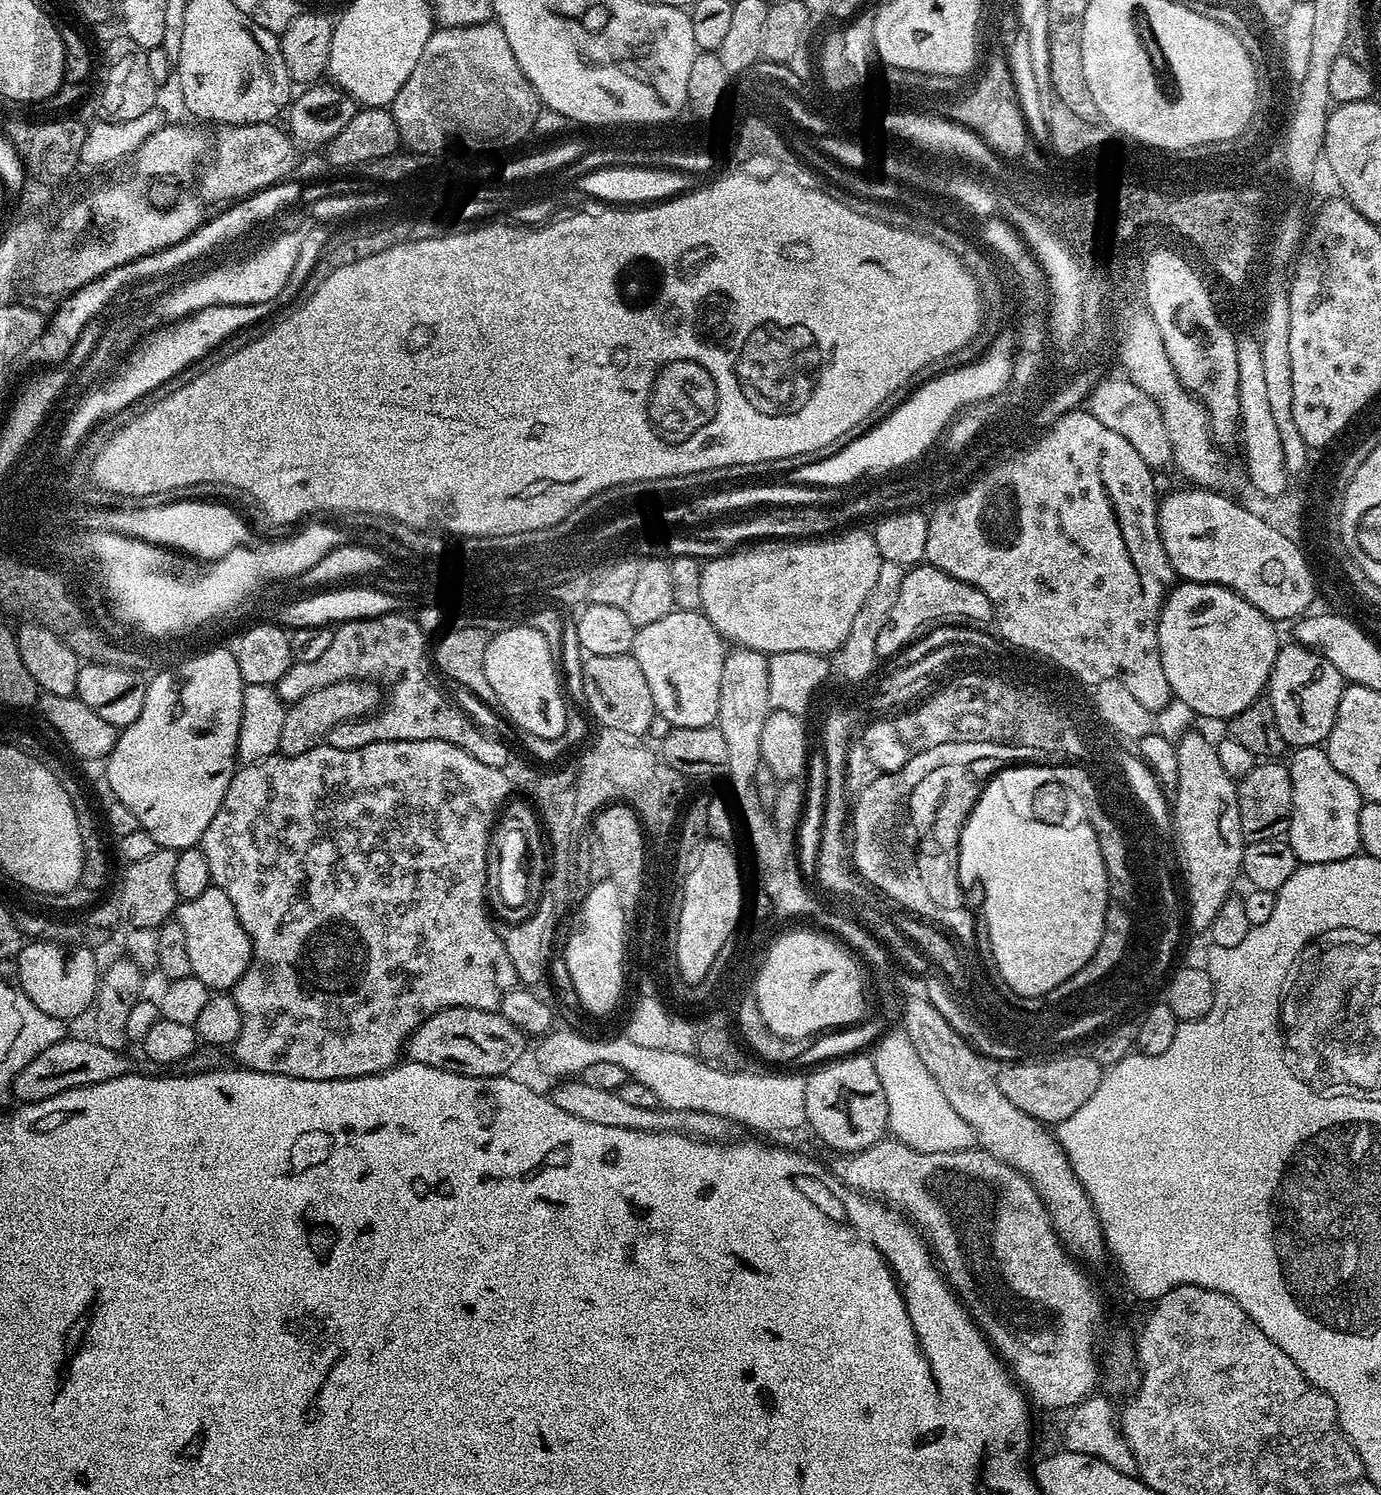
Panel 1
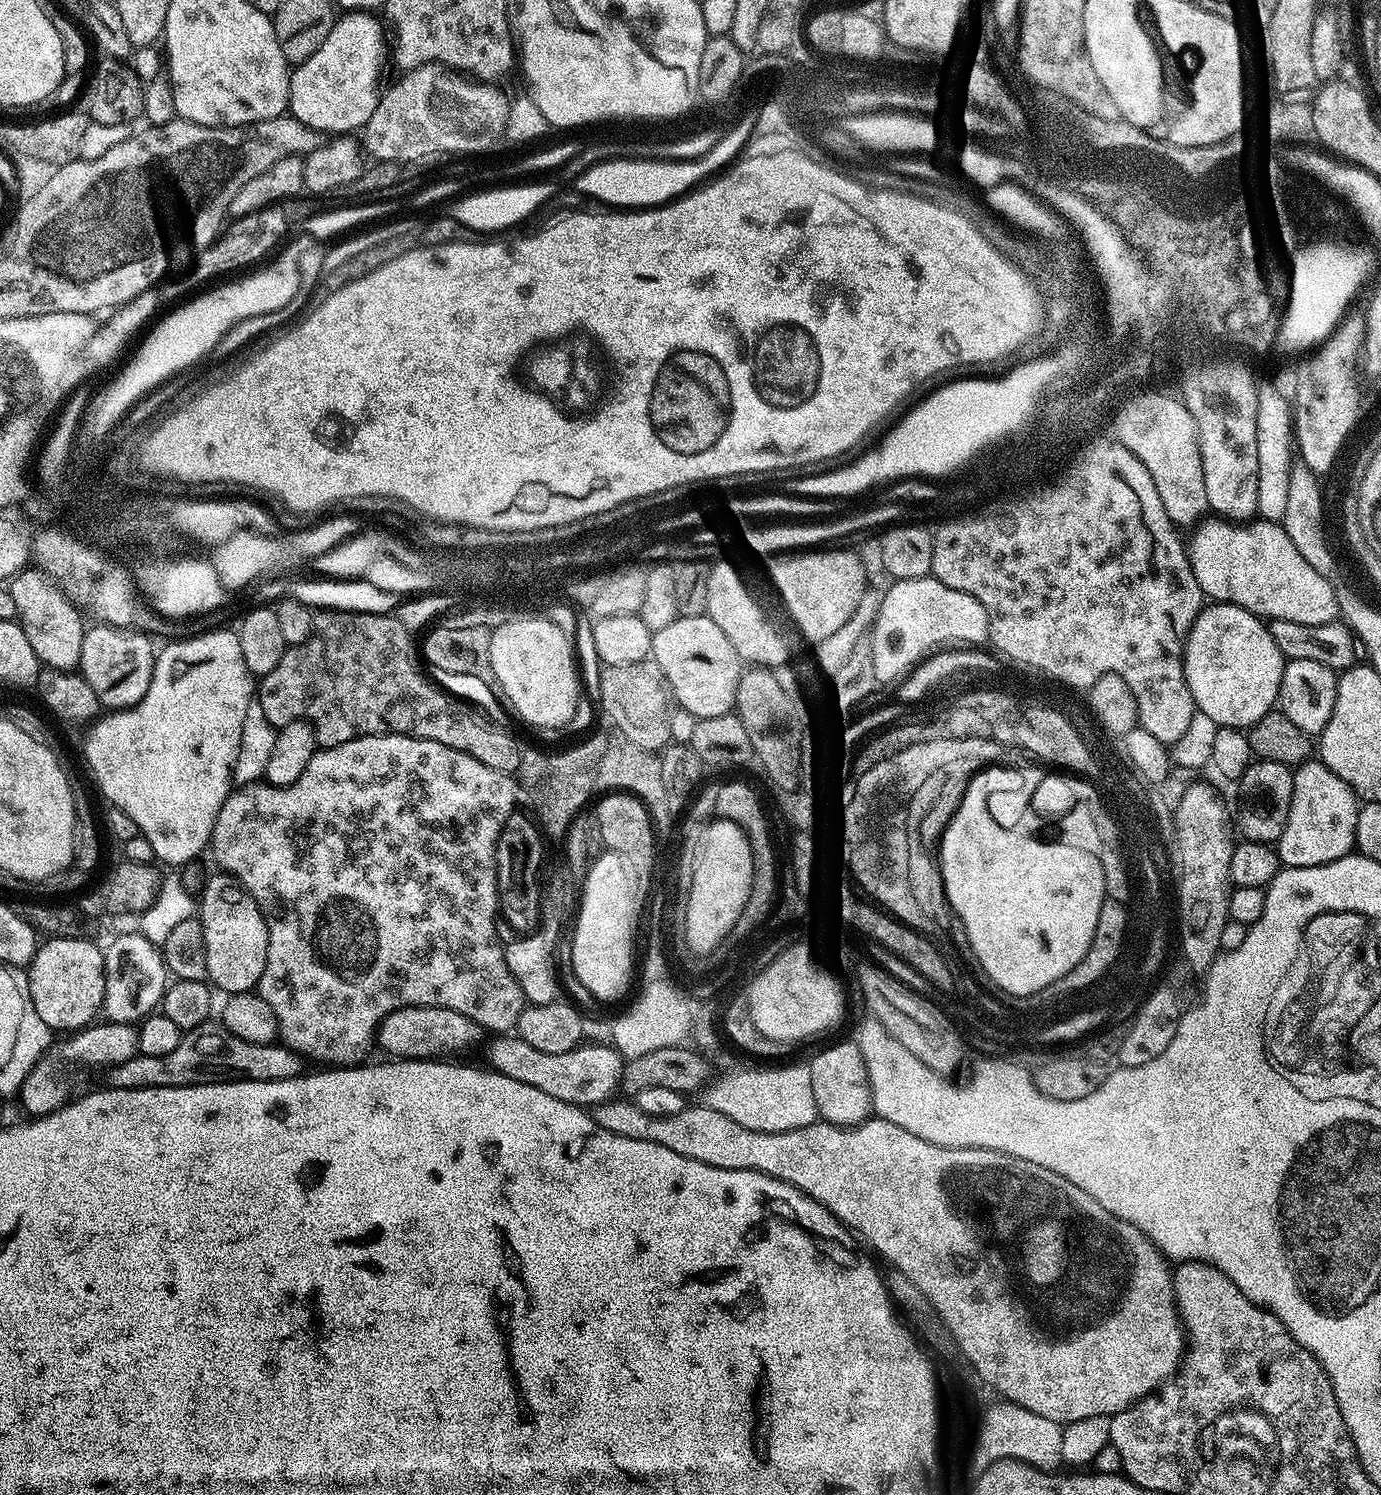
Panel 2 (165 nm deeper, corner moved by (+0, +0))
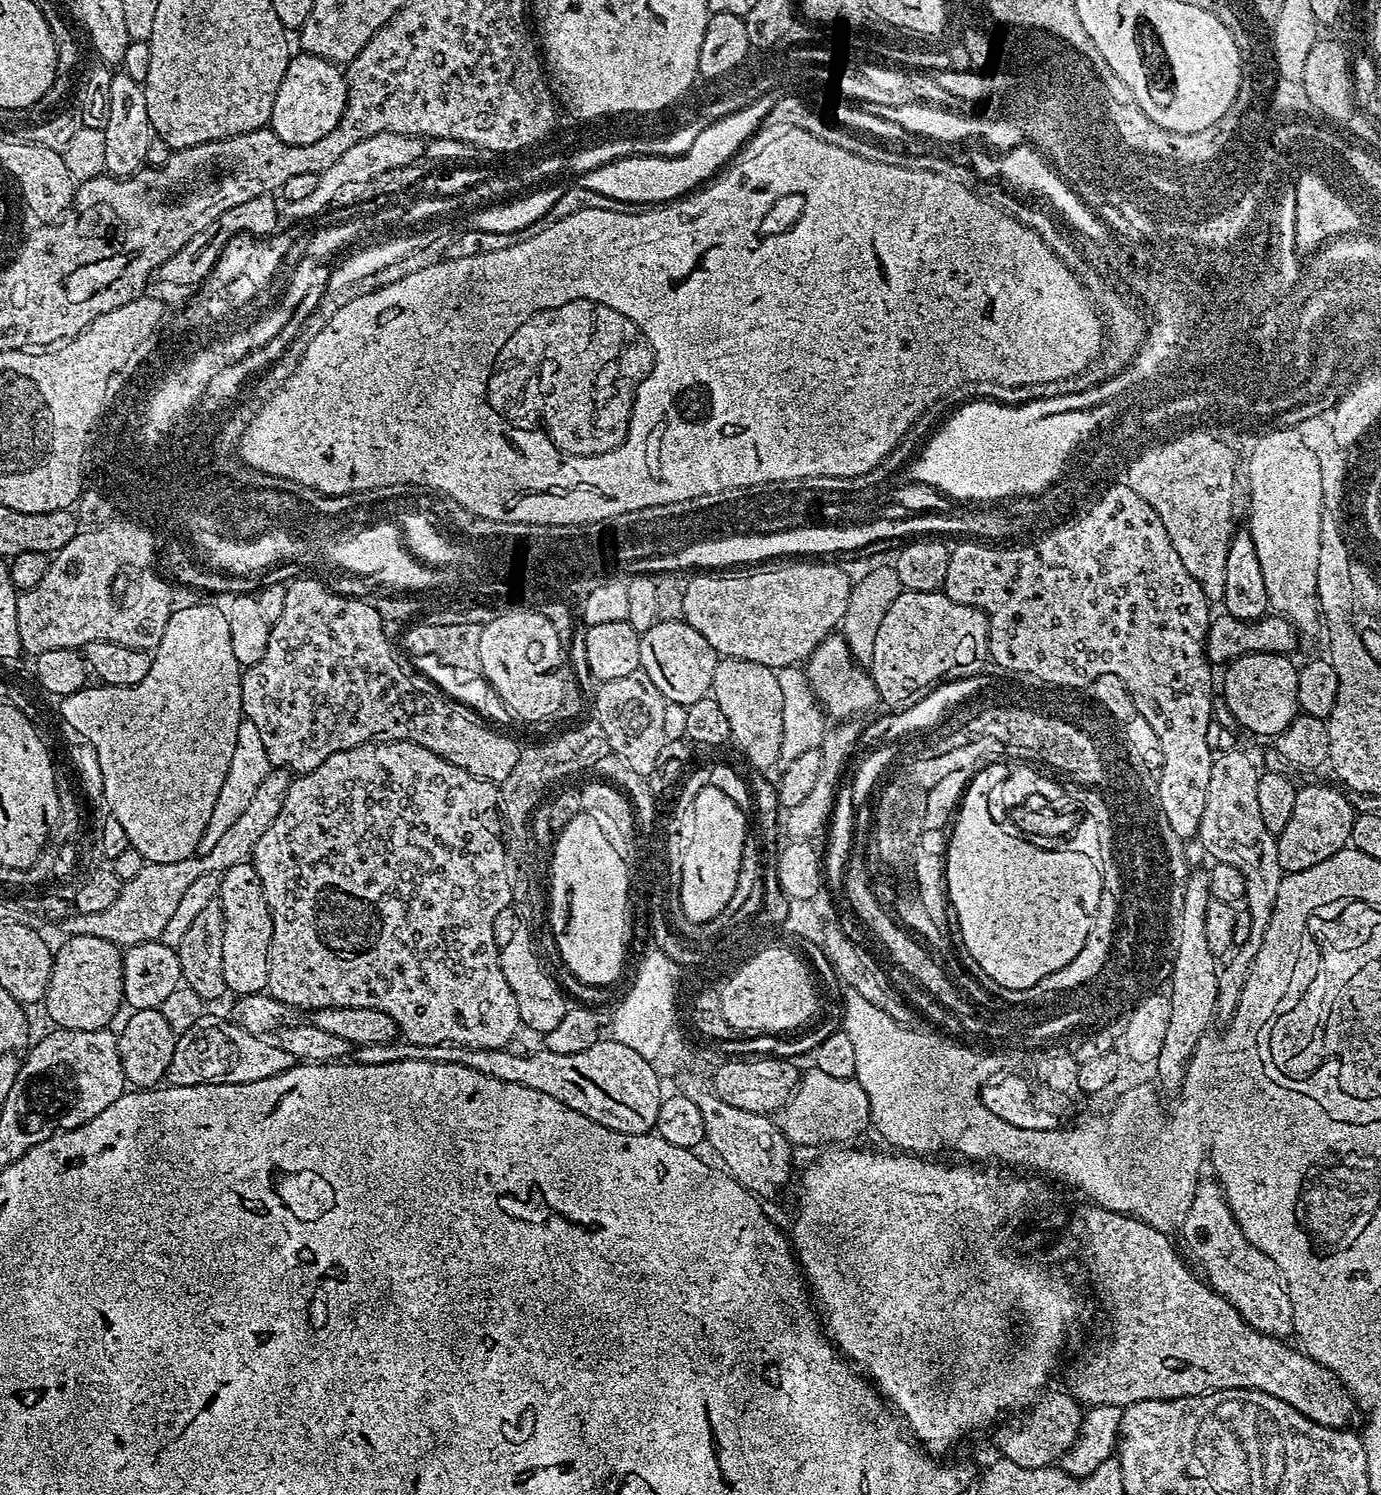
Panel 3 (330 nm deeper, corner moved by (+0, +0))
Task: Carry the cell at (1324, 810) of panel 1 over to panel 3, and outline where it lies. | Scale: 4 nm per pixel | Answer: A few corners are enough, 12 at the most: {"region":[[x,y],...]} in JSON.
{"region":[[1297,787],[1276,836],[1285,873],[1349,847],[1354,809],[1339,787]]}

